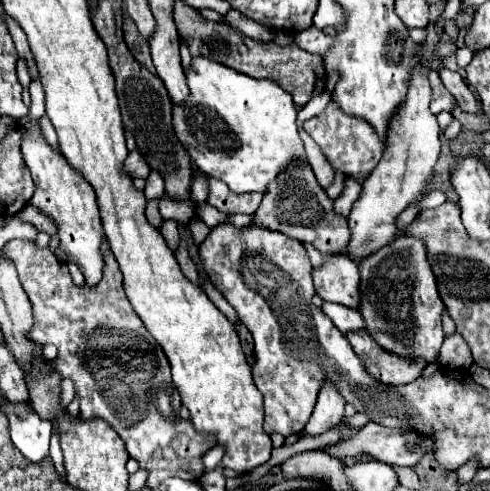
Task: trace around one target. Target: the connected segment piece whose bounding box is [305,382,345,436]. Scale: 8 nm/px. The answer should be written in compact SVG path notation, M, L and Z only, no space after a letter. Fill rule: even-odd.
M325 382L319 392L311 420L305 426L305 434L317 436L339 424L343 418L343 406L345 406L343 396L339 396L337 388L331 382Z

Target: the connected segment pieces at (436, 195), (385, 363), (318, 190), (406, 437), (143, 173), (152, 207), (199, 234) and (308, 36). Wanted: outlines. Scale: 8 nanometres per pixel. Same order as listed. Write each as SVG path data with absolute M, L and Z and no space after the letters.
M433 190L427 197L423 199L420 206L422 210L433 209L440 206L447 200L444 192L440 190Z
M365 330L349 332L347 340L351 342L355 354L365 362L367 372L385 384L409 384L427 368L427 364L411 364L411 360L399 360L399 356L383 352L383 348L379 348Z
M291 164L291 168L287 168L287 172L279 176L279 180L271 180L267 192L263 194L263 204L257 208L255 218L249 226L267 228L273 232L287 234L289 238L295 238L299 242L309 242L323 256L347 254L347 220L333 212L333 200L327 198L325 190L319 186L319 182L315 182L315 174L309 164L307 168L303 168L303 164Z
M367 422L351 438L323 446L323 452L331 452L331 456L335 456L337 460L343 460L347 456L371 456L379 462L387 462L395 466L415 466L429 452L429 448L433 448L433 440L429 436L421 436L417 432L407 432L407 430L391 430L381 424Z
M135 148L127 160L125 160L125 170L131 174L131 178L147 178L149 176L149 164L145 162L145 158L141 156L141 152Z
M155 198L155 200L149 200L149 202L147 202L147 218L149 218L149 222L155 224L157 228L163 224L163 218L161 218L161 214L159 214L159 200L161 200L161 198Z
M192 219L189 222L189 228L193 235L195 246L199 246L207 237L210 228L200 219Z
M307 28L307 30L301 30L295 34L295 44L311 54L321 54L325 56L327 54L327 48L331 48L331 36L327 36L323 30L319 28Z

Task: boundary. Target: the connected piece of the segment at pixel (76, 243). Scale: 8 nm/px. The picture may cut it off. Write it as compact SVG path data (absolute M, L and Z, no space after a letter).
M29 116L19 120L19 126L23 128L23 158L25 164L33 176L35 182L35 192L31 198L31 204L45 212L47 216L53 218L57 224L57 236L59 236L59 248L65 252L67 260L77 264L79 270L85 276L85 282L89 286L97 286L103 278L103 252L101 244L105 242L101 218L99 218L99 208L95 200L95 192L89 182L85 182L79 172L75 172L63 154L53 152L53 148L45 142L39 124L31 122Z

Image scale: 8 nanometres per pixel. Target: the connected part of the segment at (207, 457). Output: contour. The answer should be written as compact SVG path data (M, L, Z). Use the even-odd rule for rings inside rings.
M217 445L211 450L208 450L203 455L203 464L205 466L205 471L209 472L215 468L215 466L221 461L222 457L225 454L225 449L221 445Z

